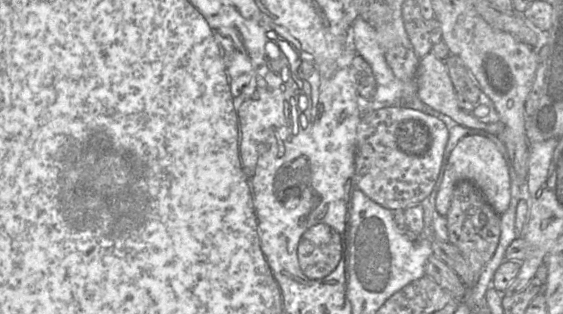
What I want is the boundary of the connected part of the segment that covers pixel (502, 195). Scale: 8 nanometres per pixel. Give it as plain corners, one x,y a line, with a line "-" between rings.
478,134
463,137
451,151
436,197
435,206
440,215
447,215
454,187
462,180
474,183
497,214
501,215
507,210
511,199
509,168
495,143
489,138

